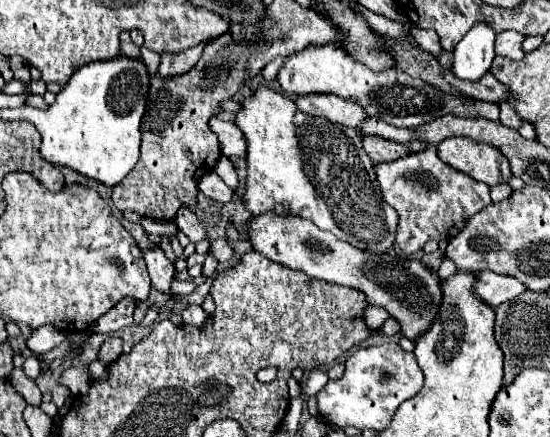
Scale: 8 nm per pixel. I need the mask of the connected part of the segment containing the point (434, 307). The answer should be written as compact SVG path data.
M272 212L250 218L240 228L240 232L246 234L252 250L264 254L272 262L284 264L292 270L300 270L310 278L350 286L364 292L366 300L372 306L386 308L390 316L400 322L402 334L410 340L416 340L422 332L426 332L438 314L438 306L442 302L440 280L418 260L410 260L402 254L400 258L394 258L390 254L370 254L350 246L348 242L338 240L334 234L320 230L304 218L278 218Z

